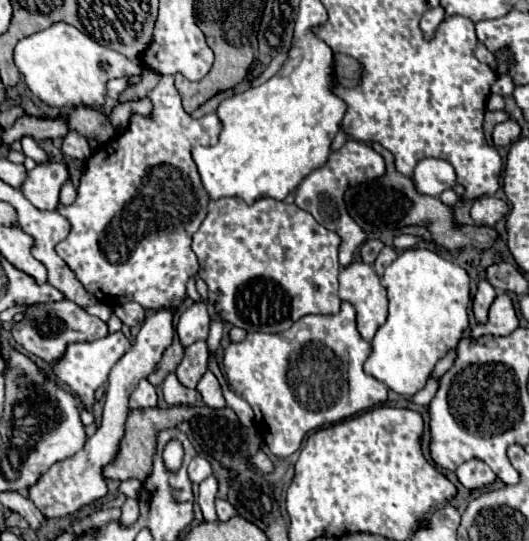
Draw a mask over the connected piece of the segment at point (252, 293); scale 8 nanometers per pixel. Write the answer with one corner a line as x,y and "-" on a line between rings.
219,198
211,202
207,218
193,234
193,252
199,258
199,278
209,286
207,300
225,322
245,332
283,332
301,316
339,312
339,242
335,232
317,224
309,212
295,204
259,198
249,206
239,198

